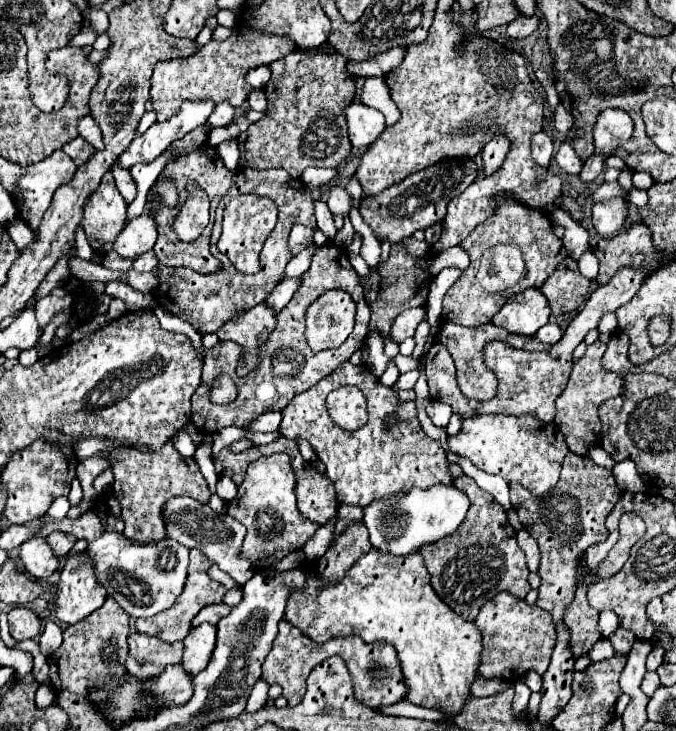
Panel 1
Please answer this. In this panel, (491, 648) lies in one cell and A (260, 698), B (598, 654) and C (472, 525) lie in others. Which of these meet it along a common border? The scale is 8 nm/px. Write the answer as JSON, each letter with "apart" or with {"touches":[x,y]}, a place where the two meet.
{"A":"apart","B":"apart","C":{"touches":[496,594]}}

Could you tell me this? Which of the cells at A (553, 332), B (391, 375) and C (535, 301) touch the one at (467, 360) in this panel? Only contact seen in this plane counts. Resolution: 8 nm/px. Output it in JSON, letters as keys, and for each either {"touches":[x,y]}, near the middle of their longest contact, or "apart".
{"A":{"touches":[542,341]},"B":"apart","C":{"touches":[511,332]}}

